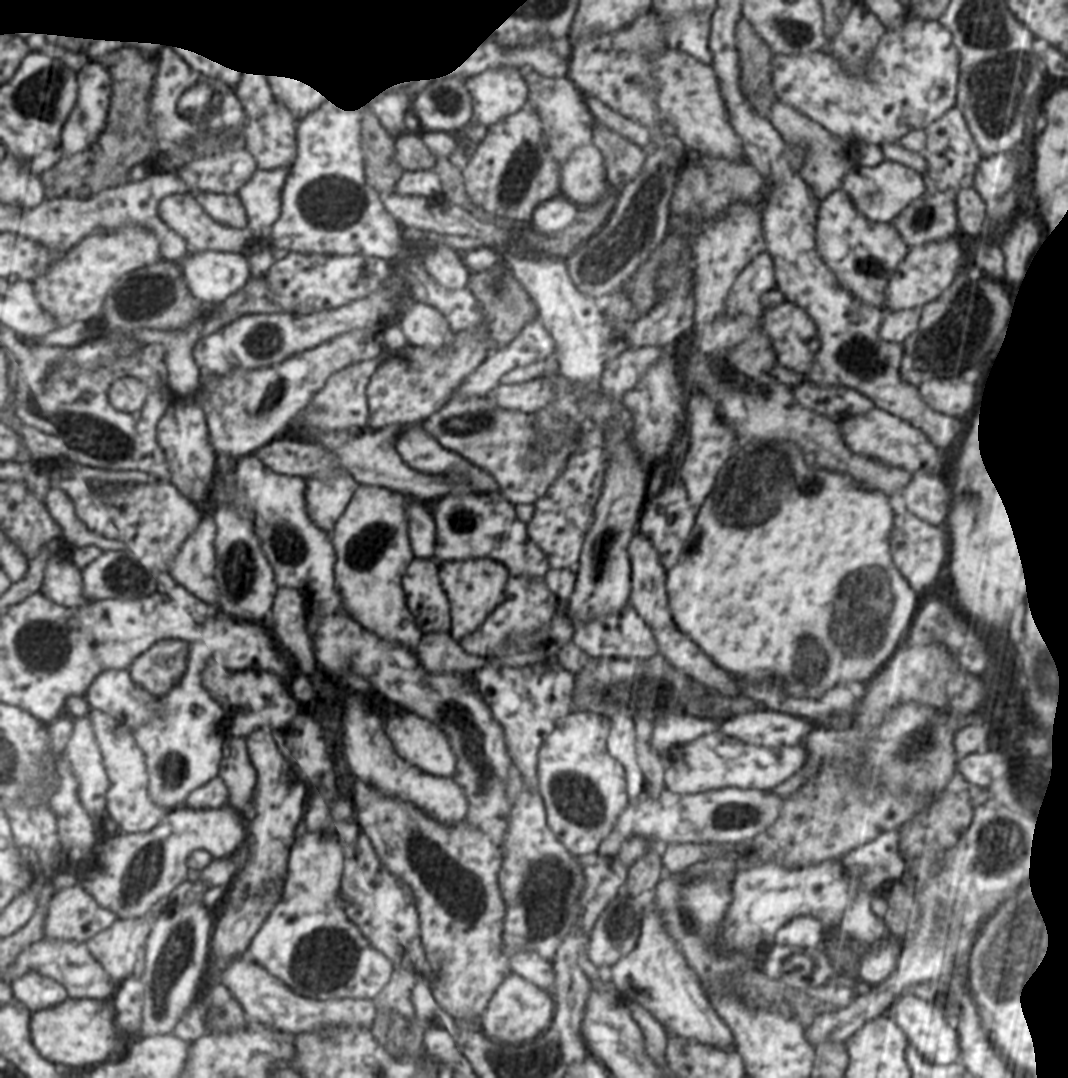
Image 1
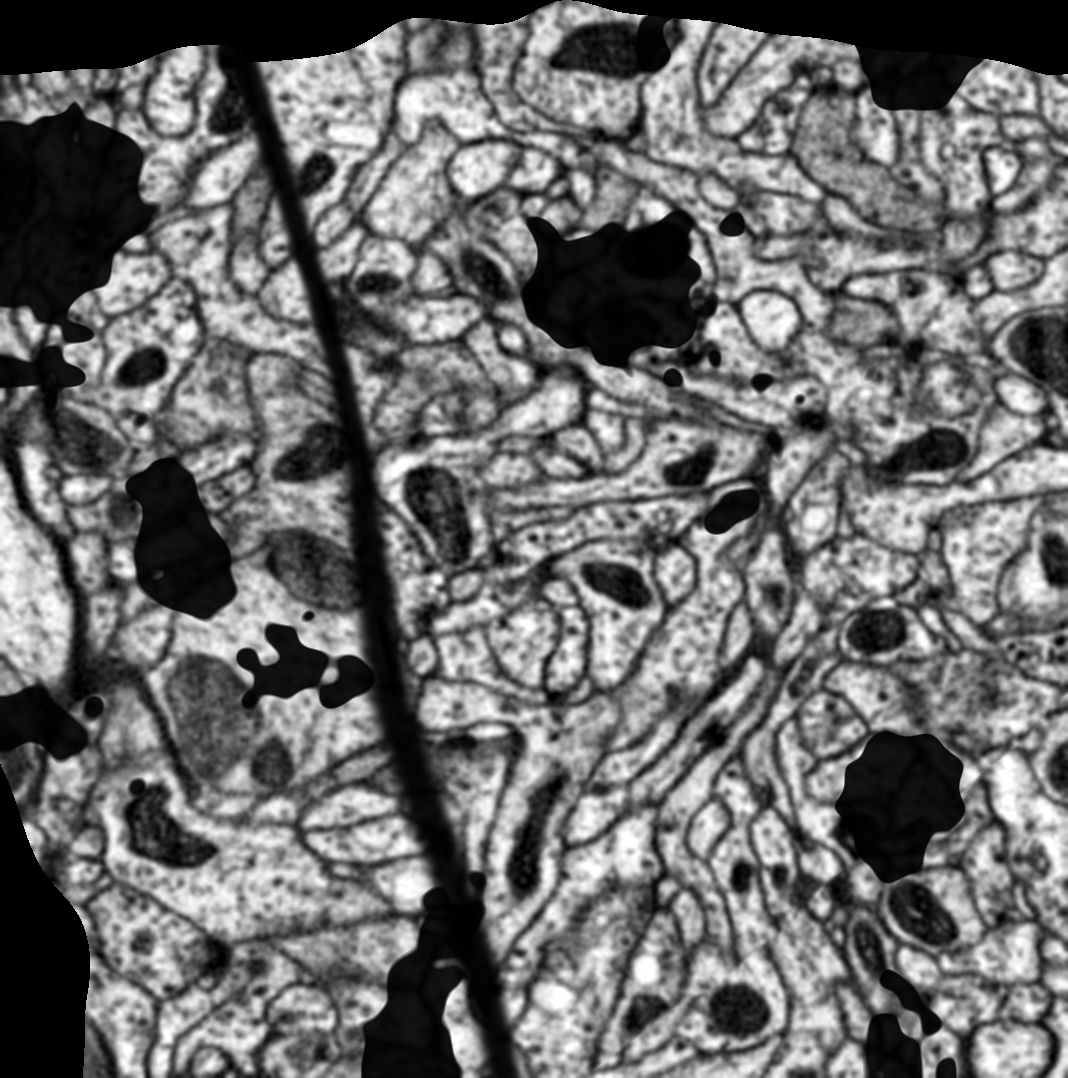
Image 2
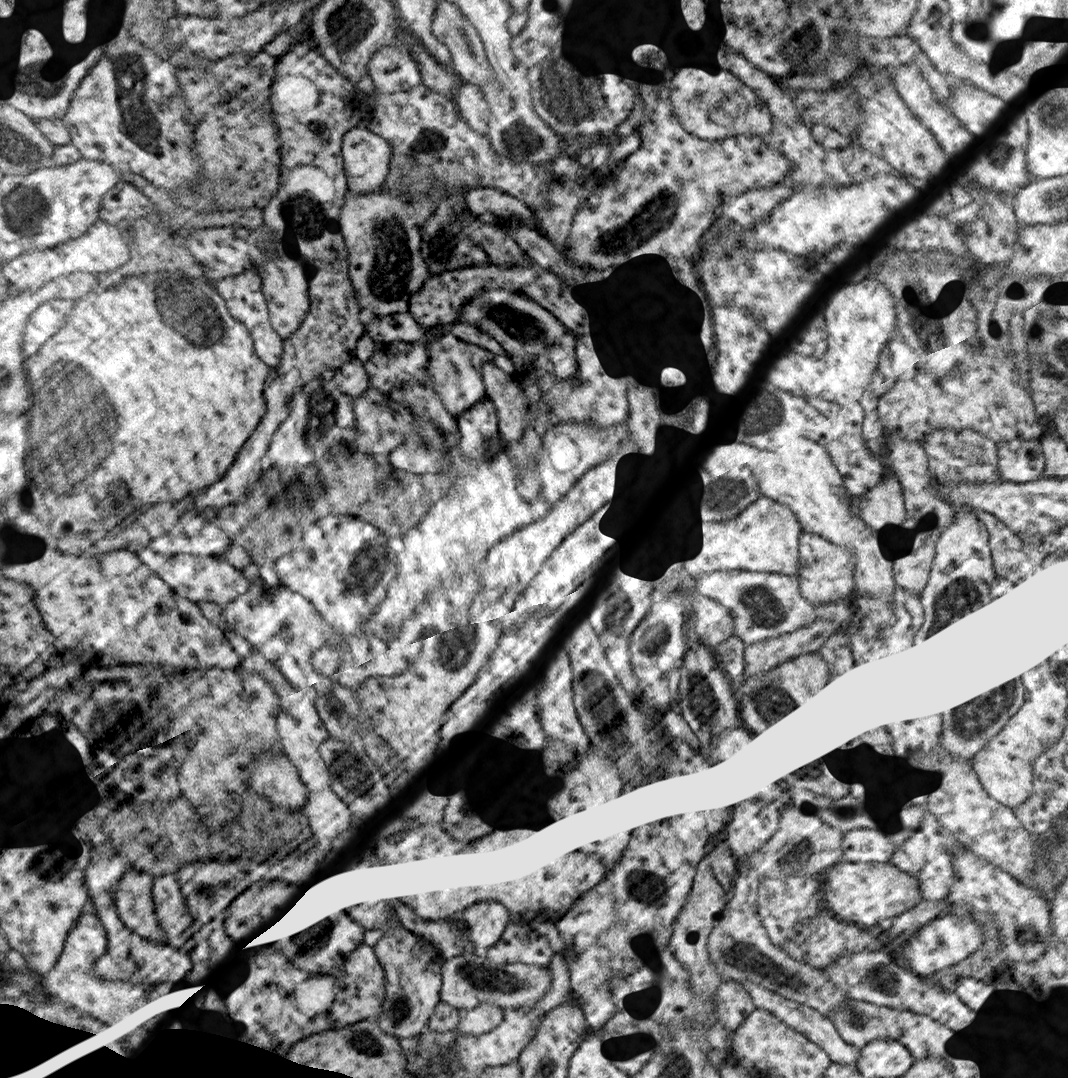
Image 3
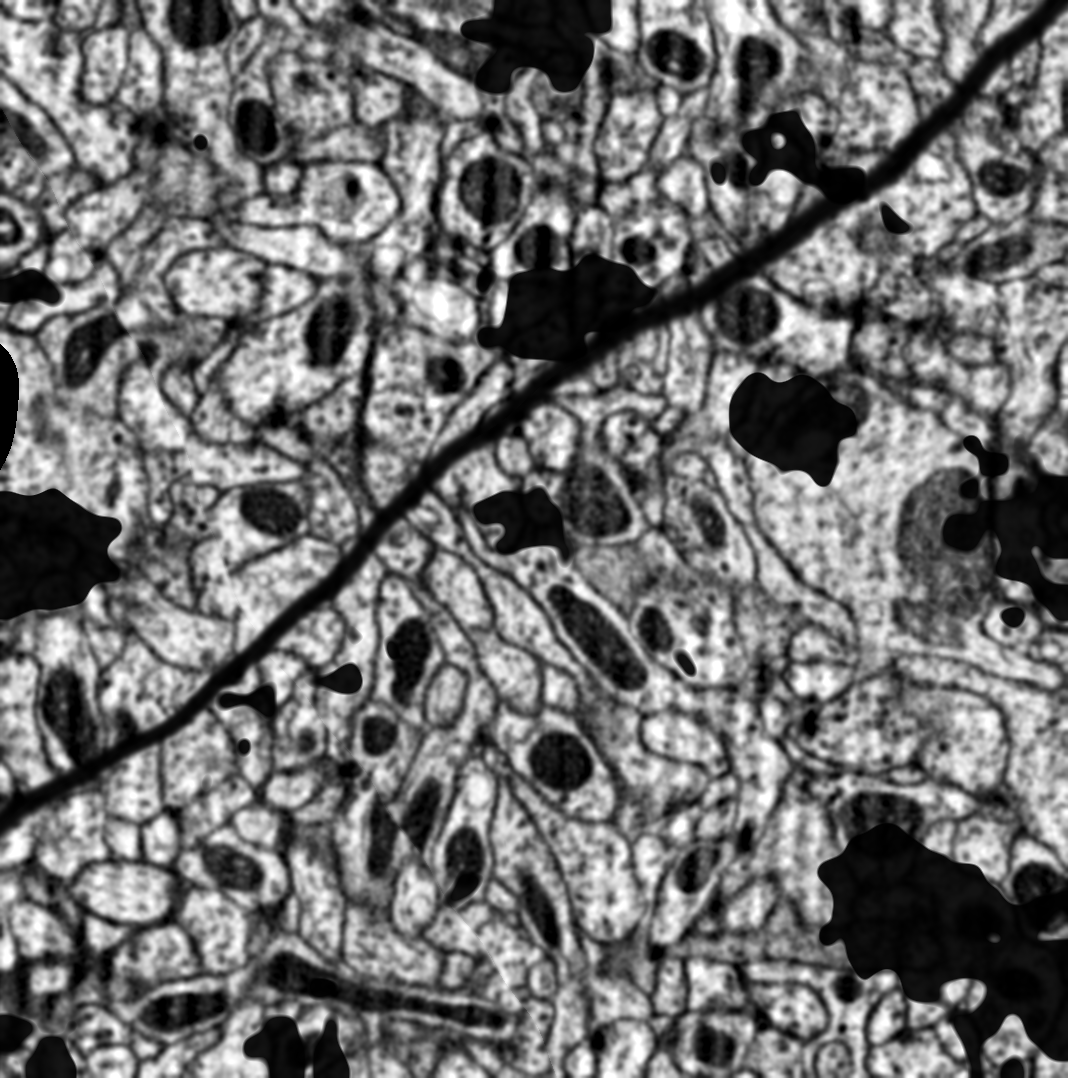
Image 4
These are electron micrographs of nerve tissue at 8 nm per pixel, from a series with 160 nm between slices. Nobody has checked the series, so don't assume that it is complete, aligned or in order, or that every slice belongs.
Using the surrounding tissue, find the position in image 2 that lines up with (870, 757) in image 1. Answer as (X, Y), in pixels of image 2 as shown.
(208, 844)

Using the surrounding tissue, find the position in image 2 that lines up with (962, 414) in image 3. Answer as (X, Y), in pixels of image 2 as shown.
(1050, 628)

